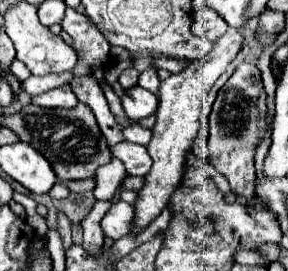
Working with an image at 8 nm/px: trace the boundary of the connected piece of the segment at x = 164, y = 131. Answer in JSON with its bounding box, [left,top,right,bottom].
[132,24,246,232]

